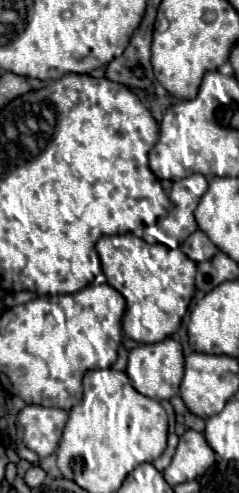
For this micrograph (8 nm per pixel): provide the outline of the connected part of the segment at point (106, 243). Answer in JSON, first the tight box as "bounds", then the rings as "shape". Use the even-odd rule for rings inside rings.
{"bounds":[96,234,197,344],"shape":[[[134,234],[102,236],[96,242],[96,252],[108,284],[126,300],[126,312],[122,318],[124,334],[138,344],[154,344],[172,336],[180,328],[194,296],[197,263],[192,262],[180,248],[148,244]]]}

